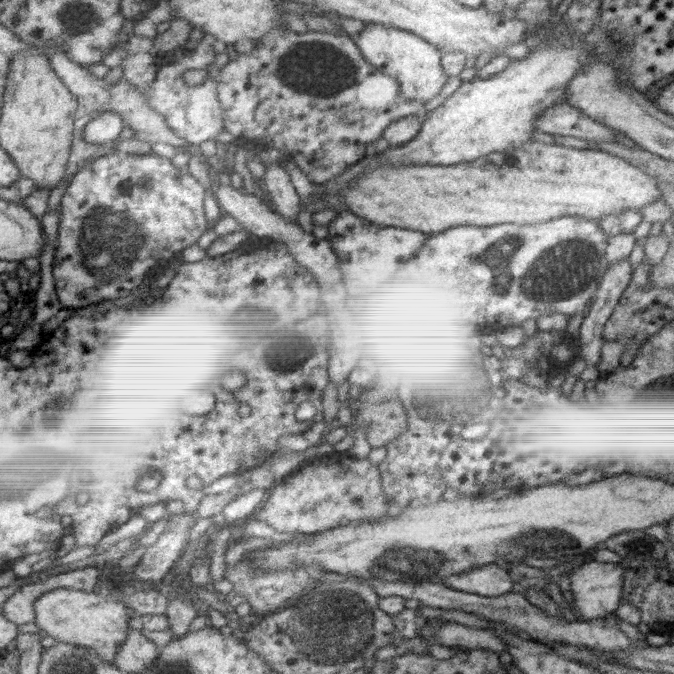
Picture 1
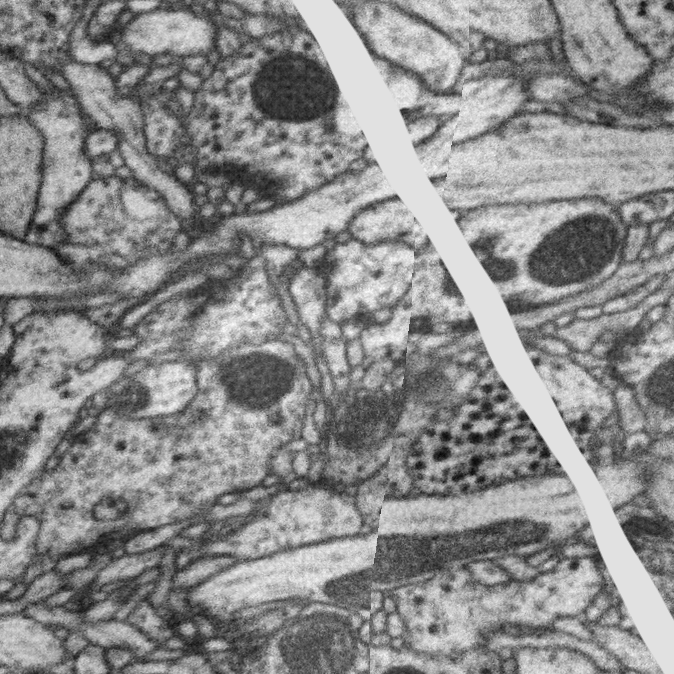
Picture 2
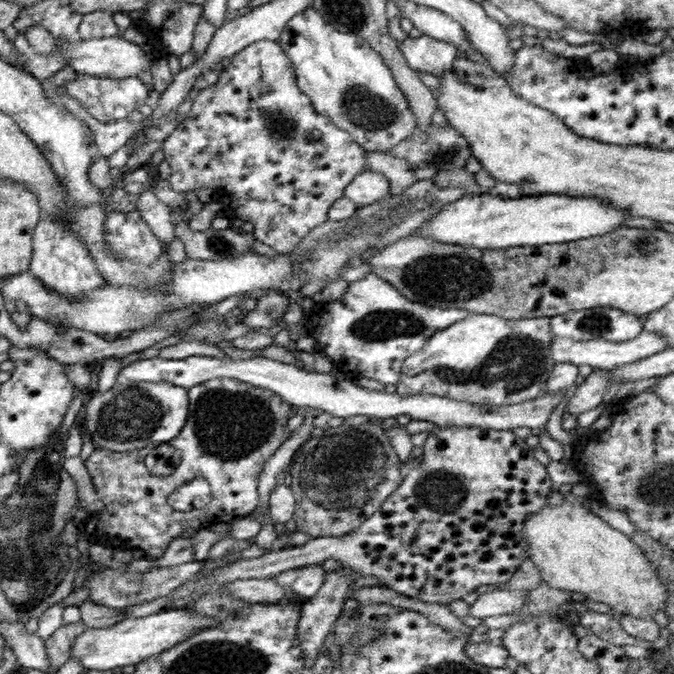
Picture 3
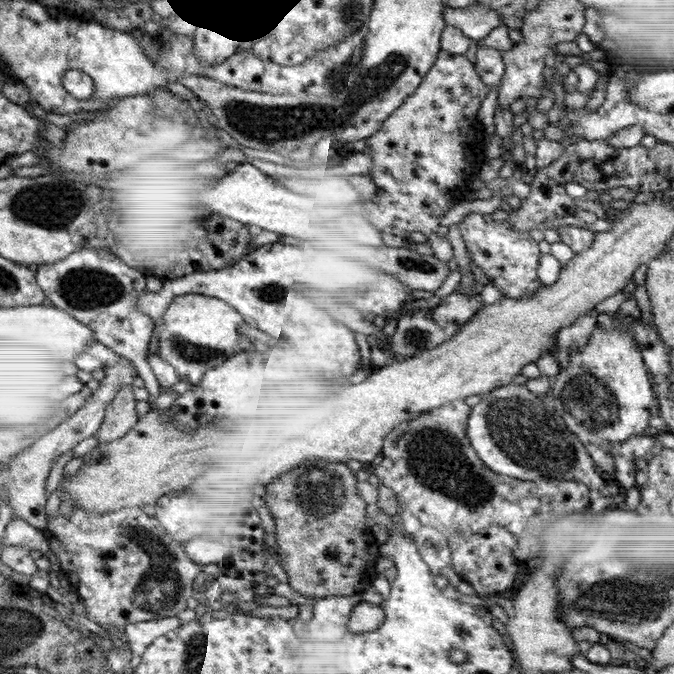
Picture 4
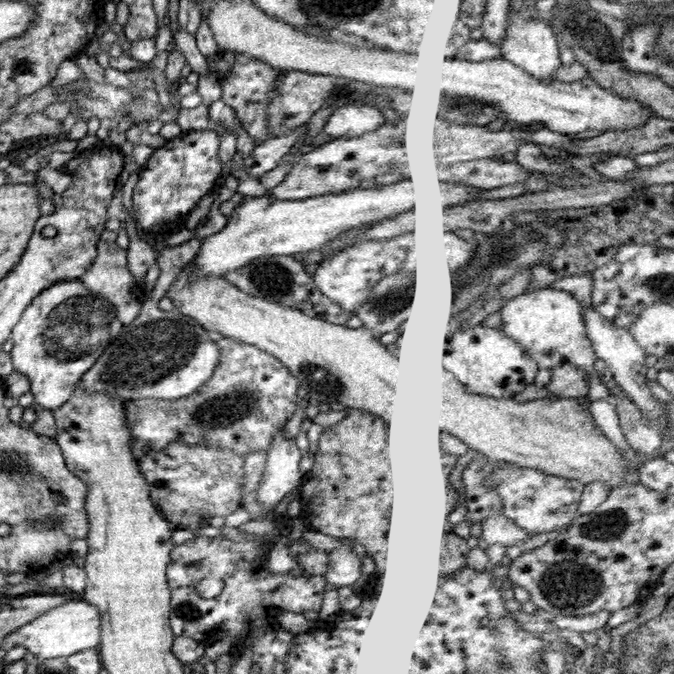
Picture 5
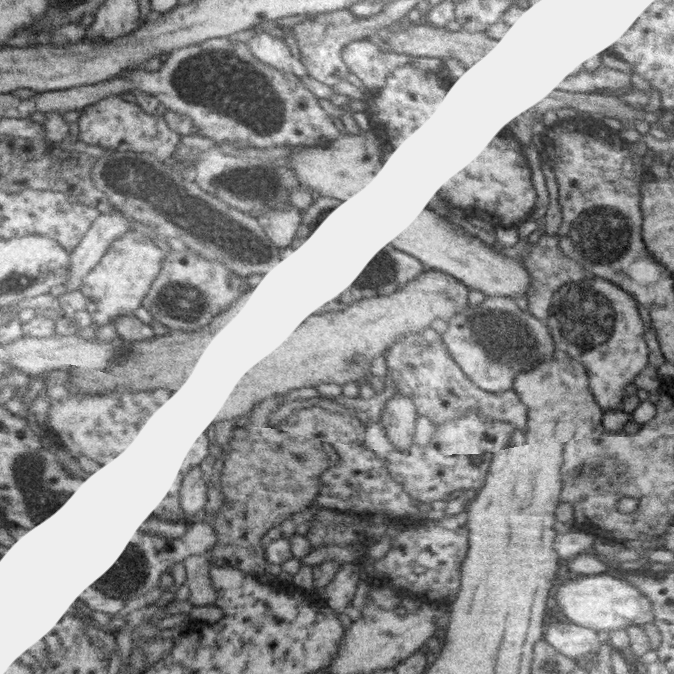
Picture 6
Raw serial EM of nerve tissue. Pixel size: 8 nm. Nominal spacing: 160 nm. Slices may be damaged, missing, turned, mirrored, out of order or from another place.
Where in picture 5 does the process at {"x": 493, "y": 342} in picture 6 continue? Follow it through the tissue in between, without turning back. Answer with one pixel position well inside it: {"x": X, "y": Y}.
{"x": 164, "y": 355}

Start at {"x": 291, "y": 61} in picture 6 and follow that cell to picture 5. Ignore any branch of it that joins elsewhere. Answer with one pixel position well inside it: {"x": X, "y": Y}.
{"x": 355, "y": 119}

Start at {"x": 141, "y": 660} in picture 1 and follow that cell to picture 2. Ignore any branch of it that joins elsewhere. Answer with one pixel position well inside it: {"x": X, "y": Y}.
{"x": 90, "y": 665}

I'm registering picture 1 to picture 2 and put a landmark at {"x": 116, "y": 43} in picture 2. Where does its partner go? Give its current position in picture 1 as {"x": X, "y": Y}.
{"x": 144, "y": 14}

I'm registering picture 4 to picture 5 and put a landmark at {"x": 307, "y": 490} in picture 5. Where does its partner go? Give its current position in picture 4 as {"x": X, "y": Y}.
{"x": 368, "y": 554}

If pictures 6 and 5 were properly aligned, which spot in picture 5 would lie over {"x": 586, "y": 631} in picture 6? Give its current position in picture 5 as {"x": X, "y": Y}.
{"x": 56, "y": 663}

